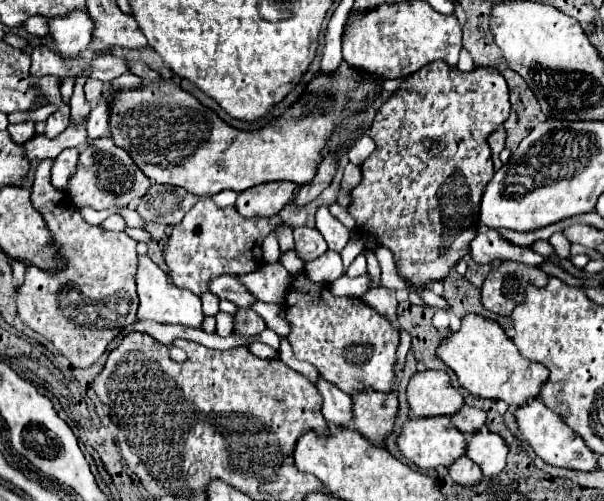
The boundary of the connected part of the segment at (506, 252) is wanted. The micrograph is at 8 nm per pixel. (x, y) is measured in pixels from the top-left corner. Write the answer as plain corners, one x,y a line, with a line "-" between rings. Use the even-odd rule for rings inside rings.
490,229
484,235
478,235
472,243
470,243
470,255
476,263
484,265
484,263
492,263
494,259
506,261
522,261
528,265
540,265
544,261
542,255
526,249
526,247
518,247
510,241
506,241
498,231

